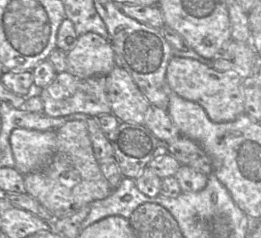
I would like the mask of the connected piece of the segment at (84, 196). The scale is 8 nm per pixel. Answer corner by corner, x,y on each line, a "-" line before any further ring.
72,120
56,129
57,146
50,163
40,171
24,175
25,191
56,218
73,214
92,202
108,197
114,190
102,174
89,138
87,124

